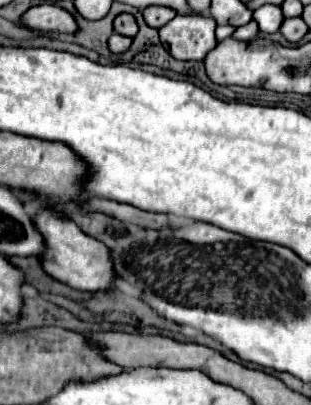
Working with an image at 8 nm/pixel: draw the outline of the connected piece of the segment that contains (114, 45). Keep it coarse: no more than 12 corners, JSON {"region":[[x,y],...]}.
{"region":[[113,33],[109,37],[109,49],[123,53],[129,49],[131,39]]}

